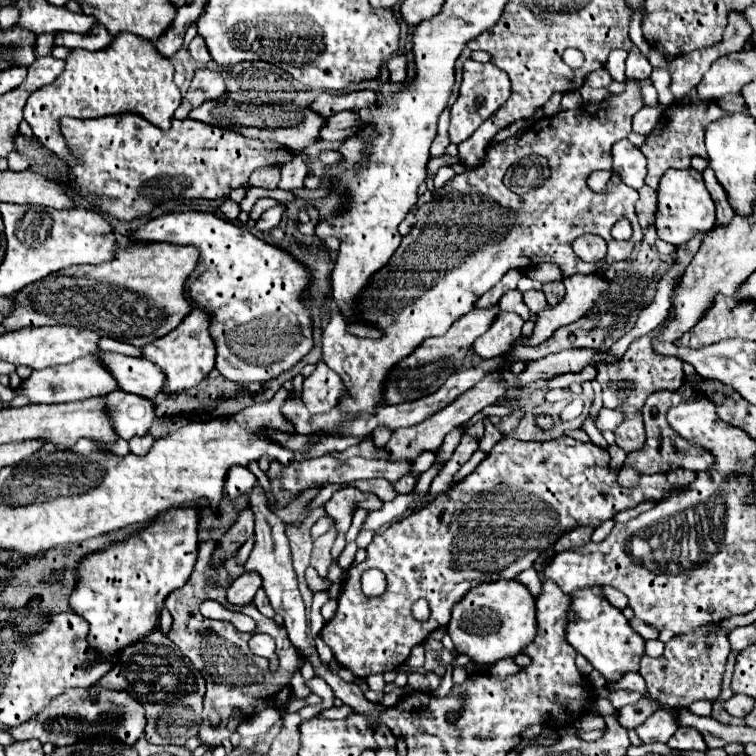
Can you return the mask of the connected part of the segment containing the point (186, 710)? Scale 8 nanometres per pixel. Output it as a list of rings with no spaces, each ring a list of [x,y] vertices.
[[[154,630],[144,640],[128,646],[122,656],[118,658],[118,664],[112,666],[112,670],[102,676],[96,686],[90,690],[90,698],[98,698],[98,688],[108,690],[126,690],[134,700],[138,700],[146,710],[146,740],[150,744],[158,744],[158,730],[170,728],[170,726],[184,726],[192,728],[200,724],[200,712],[202,712],[202,698],[206,692],[206,680],[200,674],[200,670],[194,668],[190,658],[186,658],[170,638],[166,638],[160,630]]]

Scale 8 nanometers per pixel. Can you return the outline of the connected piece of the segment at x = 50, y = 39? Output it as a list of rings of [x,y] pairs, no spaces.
[[[40,34],[40,36],[36,38],[36,54],[38,54],[38,56],[48,56],[48,54],[52,52],[52,48],[54,48],[54,36],[50,36],[50,34]]]

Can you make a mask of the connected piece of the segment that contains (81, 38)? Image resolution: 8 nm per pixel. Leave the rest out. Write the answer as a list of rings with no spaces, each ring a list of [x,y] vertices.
[[[96,26],[92,34],[56,34],[56,44],[58,46],[68,46],[68,48],[84,48],[84,50],[104,50],[112,44],[114,36],[104,28]]]

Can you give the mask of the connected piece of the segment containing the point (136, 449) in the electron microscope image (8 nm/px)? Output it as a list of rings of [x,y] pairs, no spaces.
[[[146,434],[146,436],[134,436],[128,442],[130,444],[130,452],[134,452],[134,454],[146,454],[152,442],[154,442],[154,438],[150,434]]]

